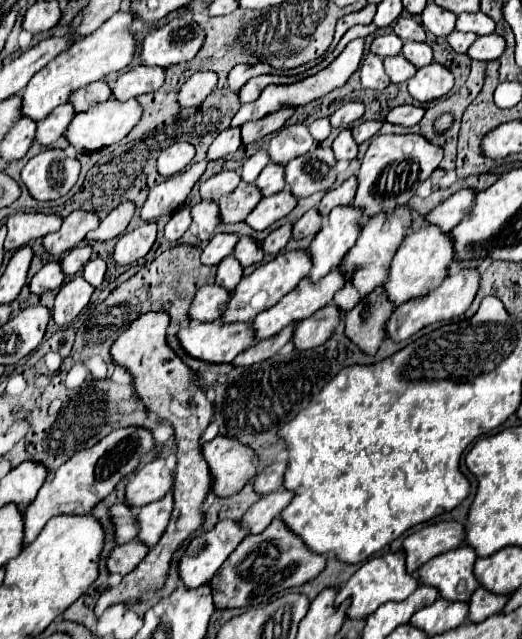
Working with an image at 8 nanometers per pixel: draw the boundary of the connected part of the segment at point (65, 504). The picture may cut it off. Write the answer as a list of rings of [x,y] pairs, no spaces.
[[[118,428],[102,438],[94,448],[76,452],[68,462],[64,462],[54,478],[46,482],[36,500],[24,510],[24,546],[32,544],[38,532],[52,516],[60,514],[88,514],[100,500],[104,500],[114,486],[128,474],[132,474],[142,456],[154,448],[154,438],[144,428]]]

